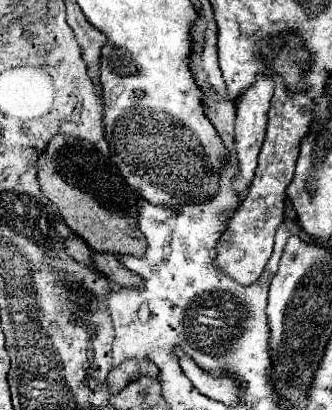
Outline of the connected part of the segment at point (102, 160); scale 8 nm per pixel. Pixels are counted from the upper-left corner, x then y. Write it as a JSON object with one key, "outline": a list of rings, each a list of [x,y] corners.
{"outline":[[[55,135],[37,159],[37,181],[43,195],[59,209],[67,227],[85,239],[99,253],[143,255],[145,237],[137,227],[137,195],[125,183],[109,157],[85,141],[67,135]]]}

